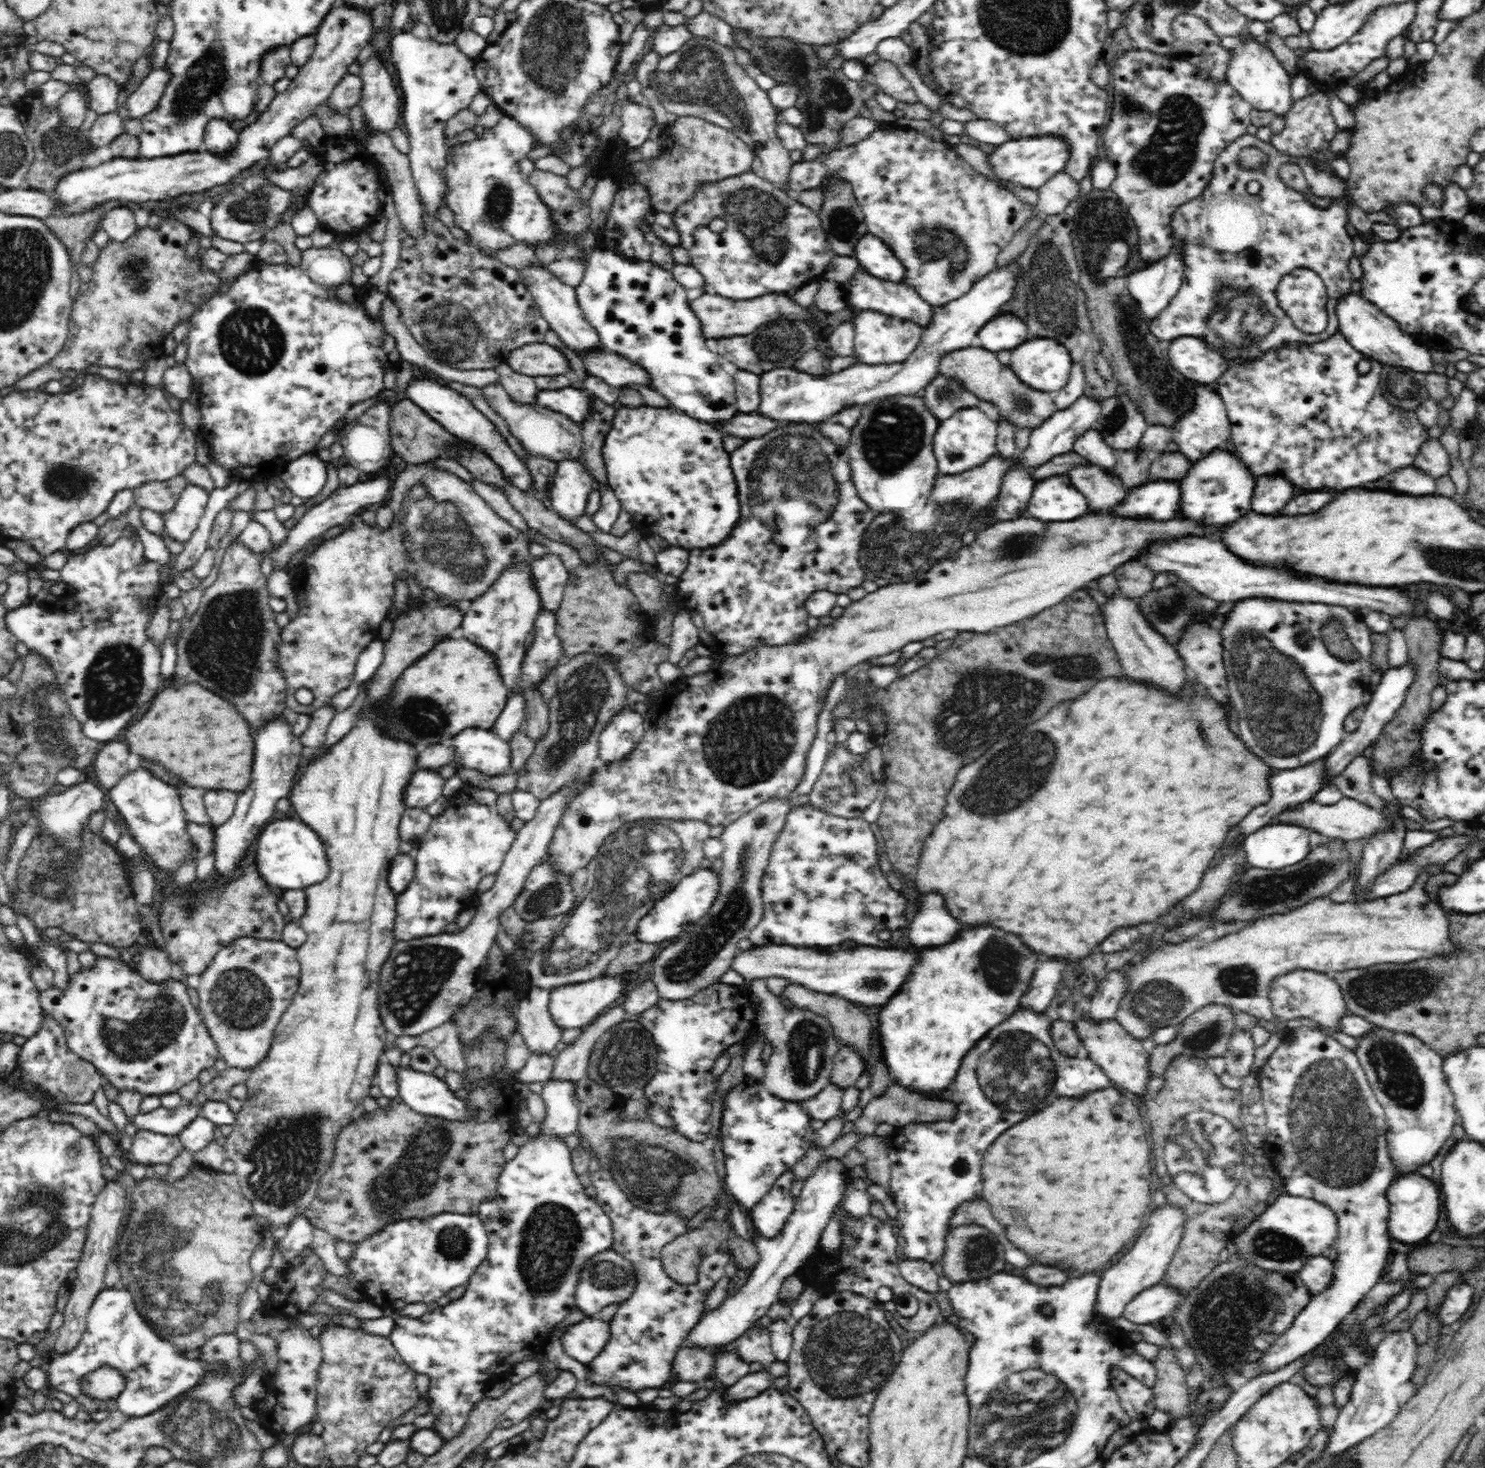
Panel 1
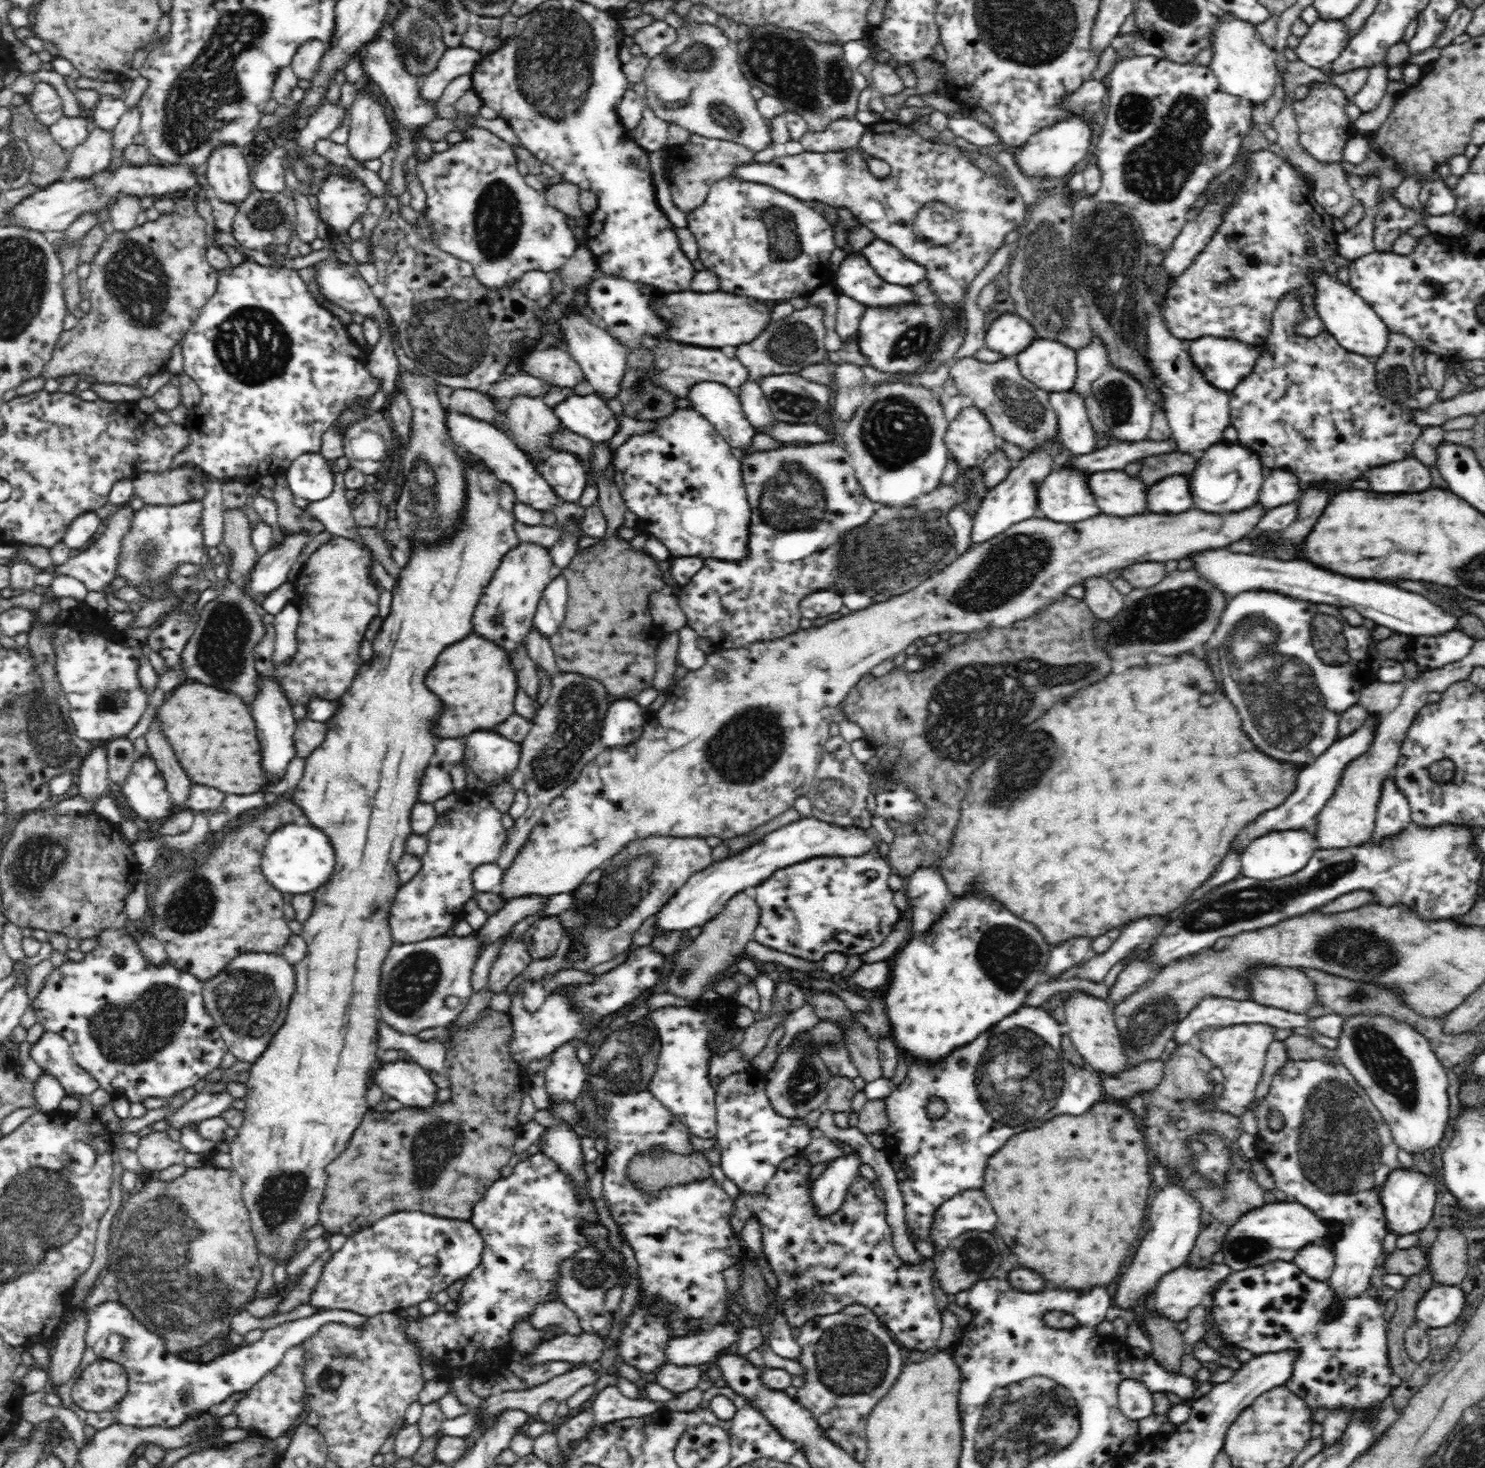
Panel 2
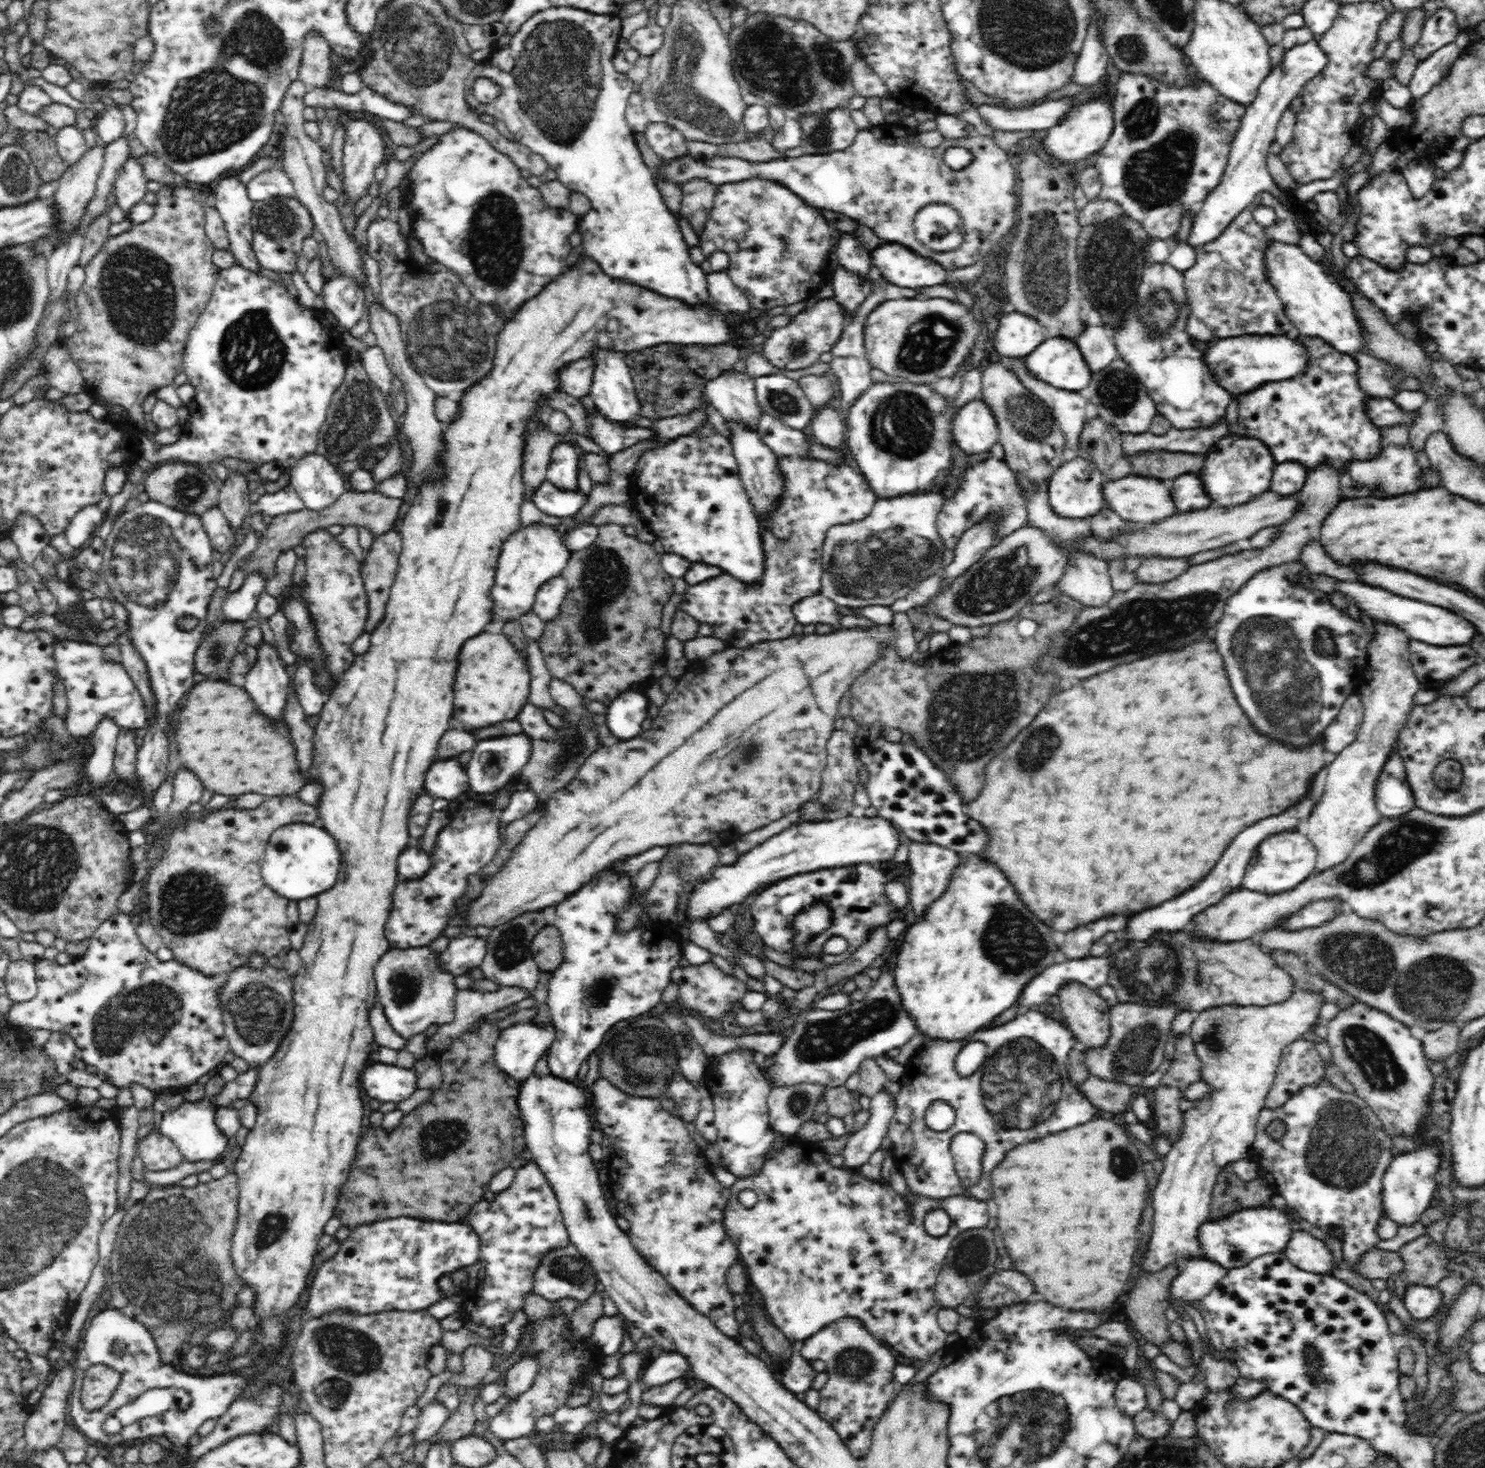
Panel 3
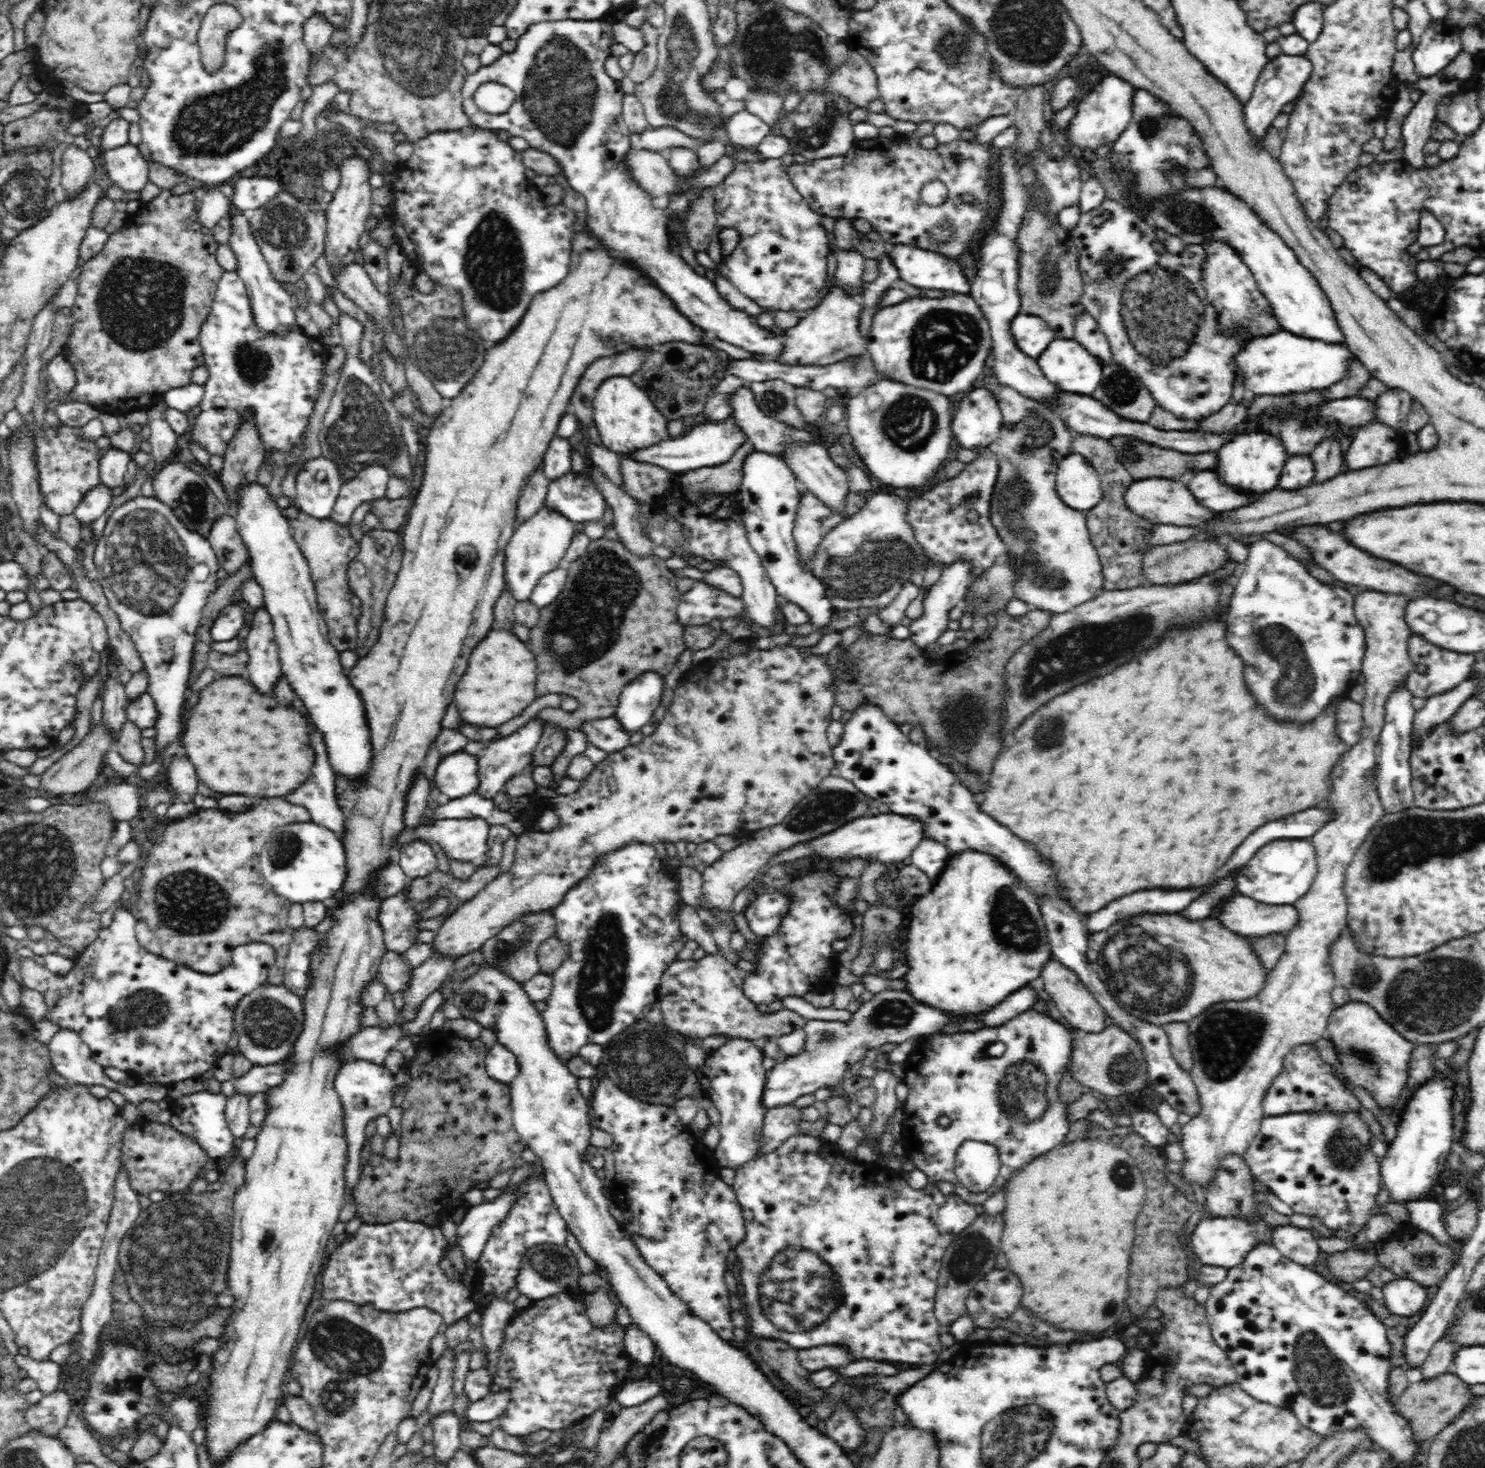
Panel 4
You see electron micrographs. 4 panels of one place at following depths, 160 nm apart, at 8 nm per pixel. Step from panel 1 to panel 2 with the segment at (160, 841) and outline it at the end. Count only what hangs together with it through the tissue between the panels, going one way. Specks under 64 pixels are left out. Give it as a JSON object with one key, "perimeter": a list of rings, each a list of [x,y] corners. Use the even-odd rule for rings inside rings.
{"perimeter":[[[151,755],[139,757],[128,778],[121,783],[128,806],[148,822],[166,820],[172,816],[172,802],[166,796],[167,784]]]}

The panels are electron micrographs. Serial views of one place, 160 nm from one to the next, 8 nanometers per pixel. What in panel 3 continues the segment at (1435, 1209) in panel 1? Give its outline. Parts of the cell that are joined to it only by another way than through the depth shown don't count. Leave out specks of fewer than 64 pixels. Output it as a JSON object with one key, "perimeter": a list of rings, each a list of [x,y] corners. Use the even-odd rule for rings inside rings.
{"perimeter":[[[1428,1140],[1416,1143],[1416,1148],[1412,1151],[1400,1153],[1394,1157],[1386,1167],[1383,1176],[1382,1206],[1384,1215],[1392,1219],[1400,1226],[1410,1226],[1419,1222],[1421,1214],[1430,1207],[1434,1190],[1437,1190],[1439,1173],[1441,1170],[1440,1150],[1438,1144],[1428,1144]]]}

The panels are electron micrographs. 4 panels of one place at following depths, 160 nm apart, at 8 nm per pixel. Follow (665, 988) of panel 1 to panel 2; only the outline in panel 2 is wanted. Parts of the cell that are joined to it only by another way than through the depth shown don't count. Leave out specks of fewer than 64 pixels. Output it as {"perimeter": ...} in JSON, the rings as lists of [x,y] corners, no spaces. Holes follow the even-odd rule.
{"perimeter":[[[736,892],[726,902],[722,912],[708,921],[708,924],[704,926],[704,932],[688,948],[678,952],[674,968],[664,985],[664,989],[668,986],[668,994],[687,1000],[702,998],[704,986],[710,982],[710,978],[722,970],[728,970],[728,966],[740,956],[746,944],[755,940],[759,916],[760,907],[756,906],[755,898],[750,898],[744,892]]]}

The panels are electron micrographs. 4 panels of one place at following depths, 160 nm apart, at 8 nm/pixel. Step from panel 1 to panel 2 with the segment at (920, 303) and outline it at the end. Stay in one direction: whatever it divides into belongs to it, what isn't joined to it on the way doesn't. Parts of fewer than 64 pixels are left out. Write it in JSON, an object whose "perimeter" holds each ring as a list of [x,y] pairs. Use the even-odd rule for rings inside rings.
{"perimeter":[[[859,253],[846,255],[832,280],[842,293],[867,307],[918,303],[910,287],[885,282]]]}

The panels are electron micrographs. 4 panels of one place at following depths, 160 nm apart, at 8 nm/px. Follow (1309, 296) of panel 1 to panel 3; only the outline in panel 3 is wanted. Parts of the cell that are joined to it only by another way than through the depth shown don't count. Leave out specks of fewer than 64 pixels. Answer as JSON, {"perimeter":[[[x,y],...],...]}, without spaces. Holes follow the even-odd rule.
{"perimeter":[[[1300,335],[1298,342],[1306,347],[1306,372],[1288,380],[1267,381],[1250,392],[1234,396],[1238,401],[1238,418],[1234,433],[1262,441],[1276,464],[1300,463],[1308,471],[1318,466],[1332,466],[1340,470],[1350,462],[1368,460],[1374,456],[1377,458],[1383,447],[1381,436],[1384,435],[1384,427],[1374,424],[1372,417],[1369,416],[1368,400],[1373,397],[1358,386],[1356,360],[1349,354],[1338,352],[1331,344],[1317,336]]]}

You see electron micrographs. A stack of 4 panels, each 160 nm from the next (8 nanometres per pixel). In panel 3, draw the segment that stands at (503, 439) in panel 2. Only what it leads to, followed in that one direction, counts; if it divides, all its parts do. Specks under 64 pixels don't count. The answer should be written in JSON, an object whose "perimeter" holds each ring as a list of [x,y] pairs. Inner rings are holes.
{"perimeter":[[[543,481],[538,489],[531,494],[533,504],[547,516],[556,518],[574,517],[583,505],[587,504],[588,495],[582,494],[579,489],[562,490]]]}

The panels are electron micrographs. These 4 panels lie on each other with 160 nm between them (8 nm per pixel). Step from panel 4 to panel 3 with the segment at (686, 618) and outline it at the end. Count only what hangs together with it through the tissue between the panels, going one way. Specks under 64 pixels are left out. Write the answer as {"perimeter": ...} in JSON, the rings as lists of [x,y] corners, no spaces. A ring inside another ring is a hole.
{"perimeter":[[[846,454],[838,457],[840,462],[824,462],[808,456],[777,456],[785,492],[779,510],[759,520],[765,553],[762,580],[746,584],[728,572],[720,572],[710,580],[690,585],[682,594],[678,609],[697,622],[708,622],[714,629],[712,636],[736,648],[793,636],[797,625],[793,606],[820,590],[823,542],[829,529],[866,519],[878,500],[858,468],[847,463]]]}

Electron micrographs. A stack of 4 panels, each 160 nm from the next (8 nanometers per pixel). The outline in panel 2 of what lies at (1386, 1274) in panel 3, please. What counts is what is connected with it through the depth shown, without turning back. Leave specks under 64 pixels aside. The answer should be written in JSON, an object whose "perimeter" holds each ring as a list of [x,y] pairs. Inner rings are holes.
{"perimeter":[[[1416,1245],[1408,1250],[1394,1250],[1392,1254],[1383,1255],[1380,1263],[1384,1265],[1385,1274],[1402,1274],[1412,1276],[1429,1266],[1429,1250]]]}

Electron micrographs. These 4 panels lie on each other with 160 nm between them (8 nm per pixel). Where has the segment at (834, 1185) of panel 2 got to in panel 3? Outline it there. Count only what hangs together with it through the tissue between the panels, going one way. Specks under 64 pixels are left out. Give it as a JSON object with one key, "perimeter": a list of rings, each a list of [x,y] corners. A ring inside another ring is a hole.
{"perimeter":[[[886,1088],[871,1099],[867,1123],[850,1135],[842,1152],[842,1169],[850,1173],[858,1173],[861,1164],[868,1162],[870,1156],[881,1149],[880,1144],[886,1138],[888,1124],[895,1114],[895,1097]]]}

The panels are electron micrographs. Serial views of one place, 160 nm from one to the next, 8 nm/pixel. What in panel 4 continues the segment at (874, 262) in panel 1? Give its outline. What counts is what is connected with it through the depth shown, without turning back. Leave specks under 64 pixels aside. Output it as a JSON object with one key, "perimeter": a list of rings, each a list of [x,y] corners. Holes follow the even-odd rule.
{"perimeter":[[[896,244],[886,253],[894,260],[894,266],[900,272],[900,278],[912,286],[948,290],[953,293],[968,294],[971,284],[962,273],[956,260],[938,256],[912,245]]]}

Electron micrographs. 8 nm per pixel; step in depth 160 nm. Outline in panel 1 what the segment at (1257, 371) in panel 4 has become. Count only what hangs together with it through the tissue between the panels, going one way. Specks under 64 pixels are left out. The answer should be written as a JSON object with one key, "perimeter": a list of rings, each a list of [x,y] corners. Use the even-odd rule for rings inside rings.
{"perimeter":[[[1178,336],[1174,340],[1170,340],[1170,348],[1166,348],[1168,344],[1164,345],[1164,350],[1168,350],[1167,358],[1171,365],[1174,365],[1176,370],[1180,371],[1186,379],[1194,380],[1202,385],[1209,385],[1217,382],[1218,378],[1222,376],[1233,362],[1226,360],[1220,352],[1216,352],[1214,347],[1204,344],[1204,339],[1195,336]]]}

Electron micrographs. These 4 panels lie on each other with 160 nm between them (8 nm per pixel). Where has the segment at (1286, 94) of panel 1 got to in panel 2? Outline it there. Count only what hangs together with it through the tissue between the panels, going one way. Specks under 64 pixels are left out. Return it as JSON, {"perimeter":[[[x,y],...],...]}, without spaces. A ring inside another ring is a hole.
{"perimeter":[[[1221,13],[1222,20],[1212,38],[1212,59],[1208,69],[1214,72],[1222,91],[1232,96],[1260,104],[1272,96],[1277,87],[1279,73],[1276,67],[1277,54],[1268,47],[1250,22],[1244,22],[1230,14]]]}

